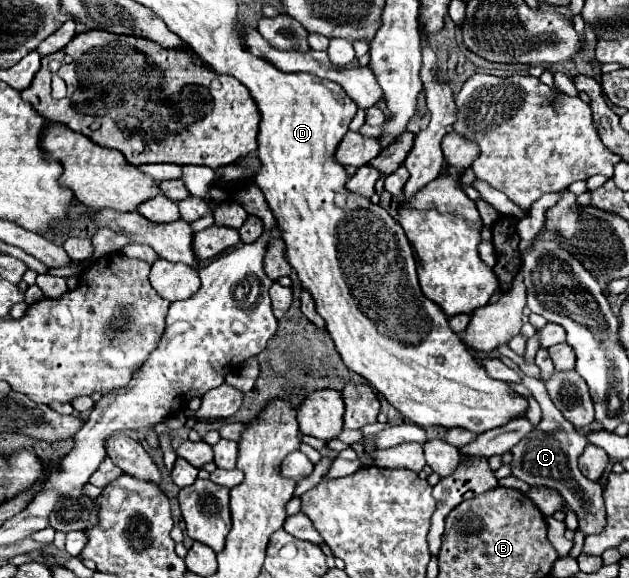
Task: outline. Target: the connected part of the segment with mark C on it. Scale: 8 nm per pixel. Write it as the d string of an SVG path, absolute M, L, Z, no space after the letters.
M518 371L518 373L522 375L522 385L526 385L526 387L532 391L532 397L540 403L540 407L542 407L542 421L534 427L534 431L530 433L530 437L522 439L516 447L512 447L512 455L514 455L514 459L512 459L512 463L510 463L512 475L518 477L518 479L522 479L522 481L526 481L528 485L538 485L538 487L556 489L556 491L564 497L566 505L576 513L576 517L578 517L578 531L582 531L584 535L596 535L598 531L604 531L604 527L606 527L606 509L604 509L600 485L598 485L596 481L588 481L588 479L580 473L580 469L578 469L578 457L580 457L580 453L582 453L584 447L586 447L584 435L582 435L570 421L566 421L564 415L554 407L554 403L552 403L550 397L546 395L546 387L544 387L542 381L532 379L532 377L526 377L522 371Z

